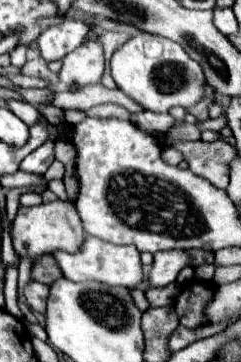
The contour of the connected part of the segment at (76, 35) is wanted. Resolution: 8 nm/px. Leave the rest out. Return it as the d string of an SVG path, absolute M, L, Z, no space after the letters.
M65 20L61 24L53 24L47 30L43 30L37 40L41 56L47 62L61 60L65 54L73 52L85 40L85 34L87 26L83 22Z

